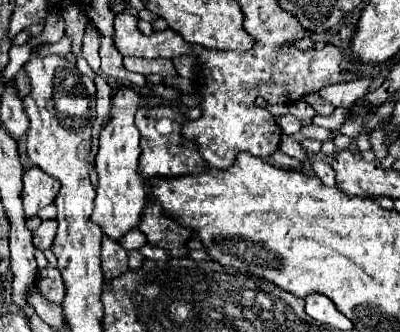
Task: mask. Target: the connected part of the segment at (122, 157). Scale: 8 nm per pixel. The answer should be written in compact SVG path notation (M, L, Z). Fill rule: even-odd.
M120 88L112 100L112 120L100 132L100 148L96 154L96 170L98 170L98 186L96 186L96 200L94 212L90 214L92 222L96 222L102 232L112 238L120 240L126 232L134 230L140 222L140 210L146 204L146 186L140 182L138 172L138 158L140 158L140 132L134 124L134 114L140 106L146 106L146 100L138 96L130 88Z

